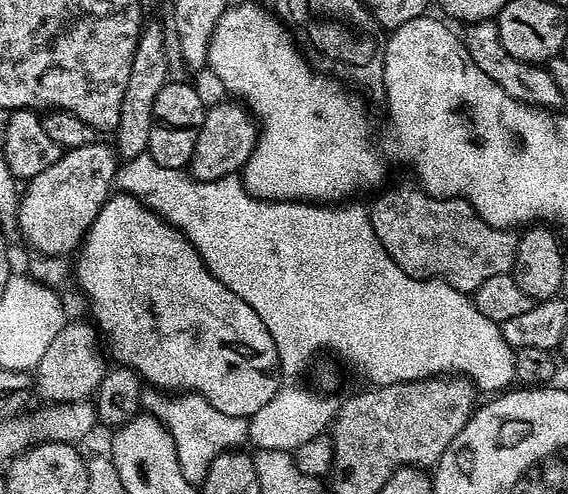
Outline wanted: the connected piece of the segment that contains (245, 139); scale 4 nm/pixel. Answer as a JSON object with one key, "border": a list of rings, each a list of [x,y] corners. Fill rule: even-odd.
{"border":[[[227,103],[231,104],[215,104],[212,108],[210,105],[204,111],[189,165],[189,175],[194,180],[214,181],[242,173],[259,141],[261,128],[255,117],[242,104]]]}

